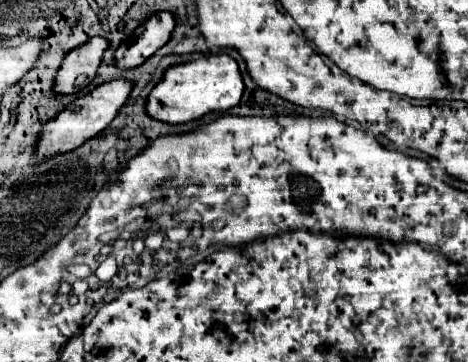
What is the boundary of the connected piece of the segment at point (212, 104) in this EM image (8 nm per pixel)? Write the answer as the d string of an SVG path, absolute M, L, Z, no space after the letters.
M227 54L207 56L185 64L175 64L165 70L161 82L147 96L145 112L167 124L183 124L197 120L209 112L223 112L239 104L243 94L243 80L237 62Z

